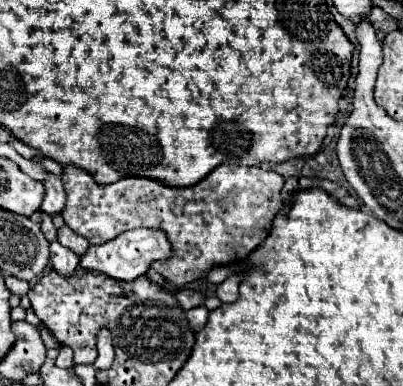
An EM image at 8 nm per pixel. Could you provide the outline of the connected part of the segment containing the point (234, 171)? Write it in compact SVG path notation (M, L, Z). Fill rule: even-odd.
M227 163L219 165L205 179L191 187L169 187L161 181L151 181L149 177L123 177L113 185L97 185L89 173L73 165L63 167L61 177L67 193L67 203L61 215L65 223L75 233L83 235L91 245L101 245L135 227L161 227L173 243L175 257L169 261L157 261L151 267L159 271L167 283L177 287L201 279L201 275L215 265L235 265L247 259L247 255L261 245L261 233L263 241L269 235L275 213L283 203L281 189L285 183L285 179L275 171L265 171L259 167L231 167Z

